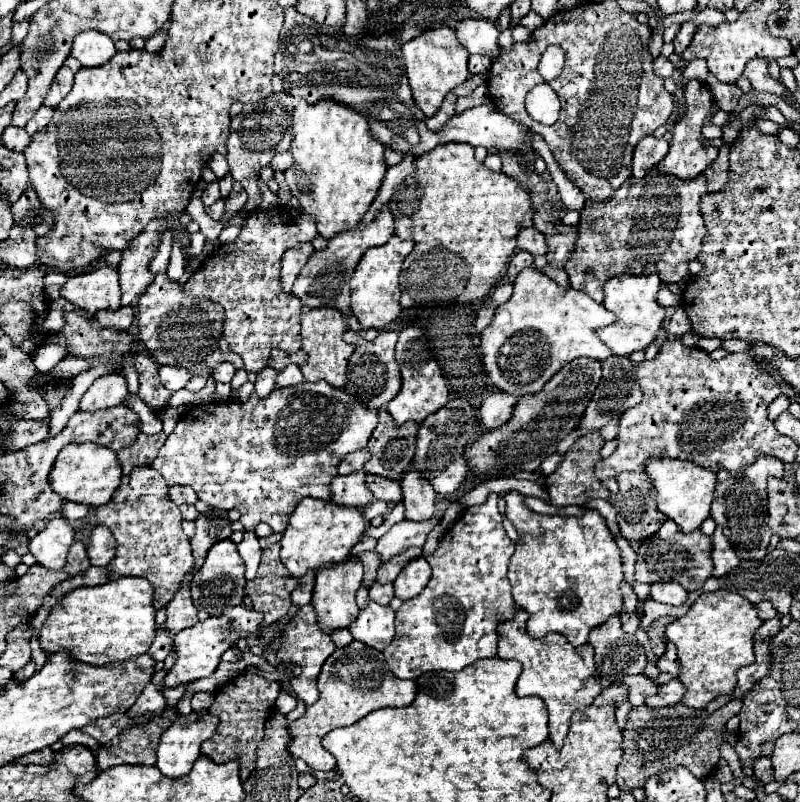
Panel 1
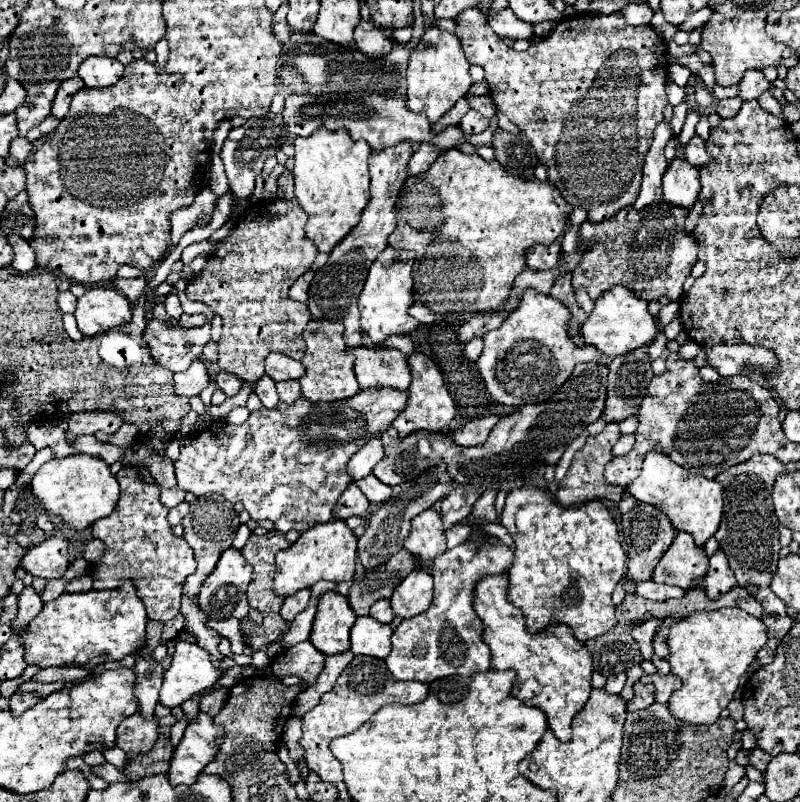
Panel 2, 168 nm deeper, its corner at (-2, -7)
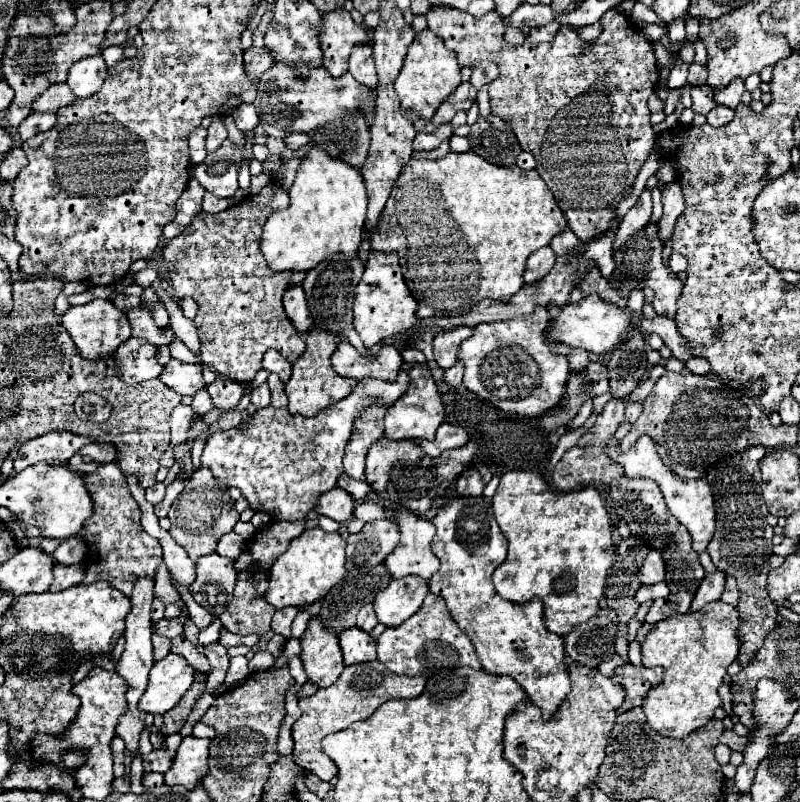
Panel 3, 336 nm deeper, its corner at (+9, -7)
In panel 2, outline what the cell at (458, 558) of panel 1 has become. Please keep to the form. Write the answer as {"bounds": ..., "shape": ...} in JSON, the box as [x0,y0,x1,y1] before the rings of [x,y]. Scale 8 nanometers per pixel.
{"bounds":[386,535,514,683],"shape":[[[486,535],[484,541],[464,541],[454,549],[444,551],[432,563],[434,599],[430,607],[402,623],[392,635],[392,653],[386,657],[390,673],[398,681],[430,683],[448,675],[472,675],[490,669],[490,647],[482,639],[482,621],[476,615],[472,601],[476,583],[488,575],[508,573],[514,553],[498,537]]]}

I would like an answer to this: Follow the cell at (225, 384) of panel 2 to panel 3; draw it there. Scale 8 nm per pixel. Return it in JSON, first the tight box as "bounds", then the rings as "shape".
{"bounds":[207,377,245,411],"shape":[[[217,377],[211,385],[207,385],[207,391],[211,395],[211,401],[217,409],[223,411],[231,411],[239,405],[245,387],[233,379],[225,379],[225,377]]]}

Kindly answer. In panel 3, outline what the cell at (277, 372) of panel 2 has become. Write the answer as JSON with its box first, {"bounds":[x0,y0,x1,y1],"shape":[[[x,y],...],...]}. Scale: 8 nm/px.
{"bounds":[263,349,291,383],"shape":[[[269,349],[269,351],[265,353],[265,357],[263,357],[263,367],[265,367],[267,371],[271,371],[271,373],[277,373],[283,383],[289,381],[289,377],[291,377],[291,363],[289,363],[279,351],[275,351],[275,349]]]}

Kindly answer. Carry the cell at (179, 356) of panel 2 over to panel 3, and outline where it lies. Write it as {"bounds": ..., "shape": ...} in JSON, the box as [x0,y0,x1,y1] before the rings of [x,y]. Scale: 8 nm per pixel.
{"bounds":[115,337,163,385],"shape":[[[141,337],[127,339],[115,353],[119,379],[125,379],[125,383],[129,385],[137,385],[141,381],[159,377],[163,367],[157,363],[155,353],[157,347],[153,347],[145,339]]]}

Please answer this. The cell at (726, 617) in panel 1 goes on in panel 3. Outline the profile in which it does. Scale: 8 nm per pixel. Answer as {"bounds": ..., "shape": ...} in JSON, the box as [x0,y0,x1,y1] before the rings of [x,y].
{"bounds":[641,601,739,739],"shape":[[[715,601],[699,613],[685,613],[657,623],[657,629],[645,637],[641,643],[643,665],[661,665],[665,671],[663,681],[649,689],[641,705],[653,731],[665,737],[685,739],[691,731],[713,719],[713,711],[721,705],[717,689],[723,683],[727,667],[739,653],[739,639],[735,635],[739,623],[733,605]]]}

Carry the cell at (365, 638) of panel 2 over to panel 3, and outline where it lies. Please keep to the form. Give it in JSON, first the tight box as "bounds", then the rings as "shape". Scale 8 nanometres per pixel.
{"bounds":[339,627,377,665],"shape":[[[357,627],[343,631],[339,635],[339,645],[341,645],[341,651],[343,651],[345,665],[365,663],[365,661],[375,661],[377,659],[375,641],[371,639],[369,633],[365,633]]]}

